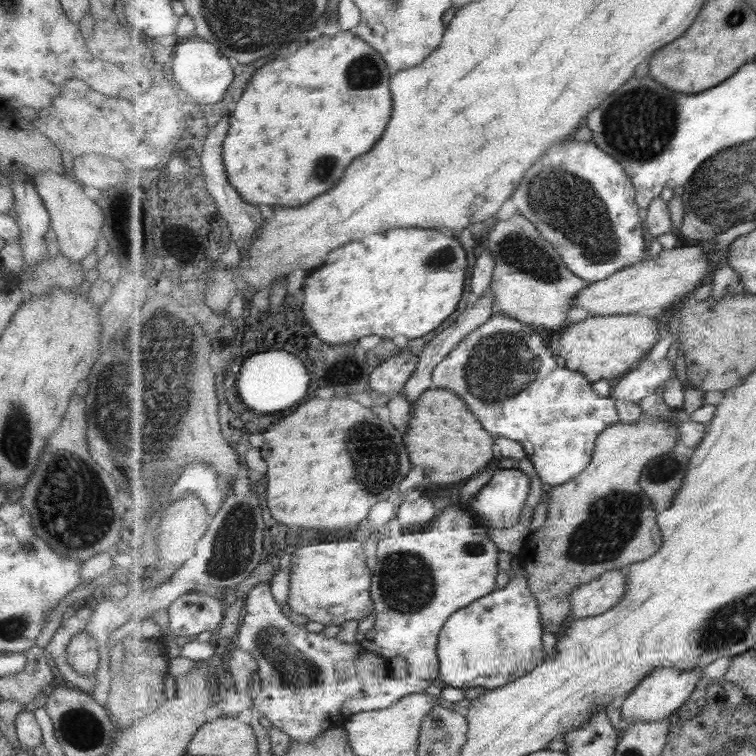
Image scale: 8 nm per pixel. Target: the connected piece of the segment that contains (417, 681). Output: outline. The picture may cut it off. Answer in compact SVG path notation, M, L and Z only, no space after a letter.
M257 584L252 587L251 591L244 597L244 610L243 616L240 620L240 629L238 630L238 636L236 640L236 648L244 650L249 654L252 654L258 662L258 674L261 678L261 692L253 699L254 705L251 707L253 712L253 718L261 718L265 716L274 726L279 730L286 732L293 741L296 742L313 742L318 736L324 734L326 730L337 727L344 727L346 722L353 715L359 714L360 712L371 712L375 710L383 710L389 707L393 707L394 704L397 704L400 700L403 700L406 696L409 696L413 693L424 693L427 688L429 688L430 680L417 677L417 676L408 676L403 678L403 680L395 680L393 674L391 674L391 666L389 665L389 660L383 658L379 653L373 652L372 650L367 650L364 646L361 646L359 642L348 644L347 642L341 642L337 638L331 638L327 636L322 630L320 633L309 632L305 625L295 624L291 622L285 614L283 614L283 608L278 604L278 601L275 600L275 596L272 593L271 586L264 586L262 584Z

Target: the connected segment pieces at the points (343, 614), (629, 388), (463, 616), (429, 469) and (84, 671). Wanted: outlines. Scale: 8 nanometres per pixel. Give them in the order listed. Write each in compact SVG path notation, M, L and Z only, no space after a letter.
M323 542L305 546L295 552L295 558L291 562L291 591L288 605L299 614L307 616L309 621L320 622L325 627L334 626L340 628L347 620L361 620L374 612L375 604L372 598L372 576L374 572L367 566L367 554L361 542Z
M666 356L655 362L645 360L616 383L610 397L615 402L617 399L625 399L640 404L641 400L655 394L655 390L661 388L675 374L677 370Z
M517 556L512 558L510 566L514 577L501 590L496 590L469 607L458 610L446 620L438 642L439 677L445 686L460 689L483 686L485 689L494 689L515 682L545 664L542 612L535 594L531 592L528 570L519 562Z
M431 388L426 390L421 398L412 403L411 430L405 433L405 444L411 452L411 462L419 468L423 468L423 472L437 484L449 485L459 480L471 479L473 474L477 474L480 470L487 469L489 462L495 458L493 456L493 436L483 428L483 424L479 422L479 417L473 414L466 400L463 400L457 393L445 389Z
M87 631L76 632L69 640L66 648L68 663L78 675L93 675L99 673L98 660L100 652L94 638Z

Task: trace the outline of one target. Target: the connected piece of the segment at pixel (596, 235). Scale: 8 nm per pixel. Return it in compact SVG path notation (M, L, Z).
M573 140L557 144L547 156L527 172L523 184L515 192L519 214L525 215L557 249L567 266L583 280L590 283L604 281L625 267L643 262L650 256L645 245L647 230L639 216L641 207L636 201L638 190L626 168L610 153L599 148L595 142Z

